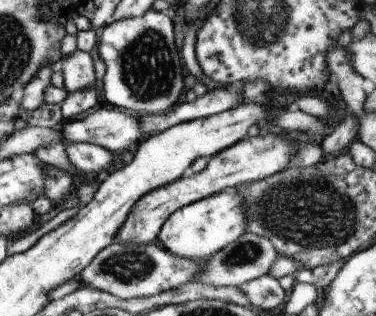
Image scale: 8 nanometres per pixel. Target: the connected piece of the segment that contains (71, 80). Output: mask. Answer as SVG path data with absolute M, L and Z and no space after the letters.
M78 50L68 58L62 58L58 67L64 75L64 89L68 94L96 86L97 76L91 53Z

